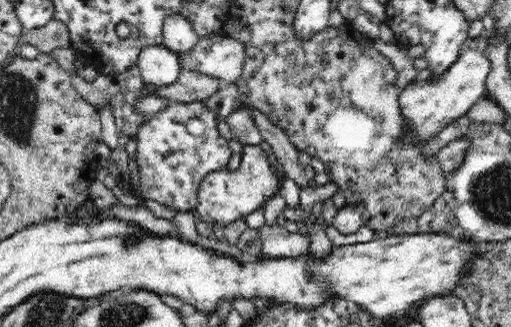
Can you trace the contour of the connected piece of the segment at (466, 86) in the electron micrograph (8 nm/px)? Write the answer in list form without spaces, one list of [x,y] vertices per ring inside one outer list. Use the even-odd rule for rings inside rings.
[[[489,33],[469,38],[461,46],[458,58],[441,75],[431,77],[425,82],[414,81],[401,90],[399,102],[414,141],[423,141],[436,136],[441,128],[467,114],[467,110],[470,110],[478,100],[487,97],[486,80],[492,70],[492,61],[490,57],[486,57],[488,46],[490,46]],[[474,42],[478,44],[475,51]]]

